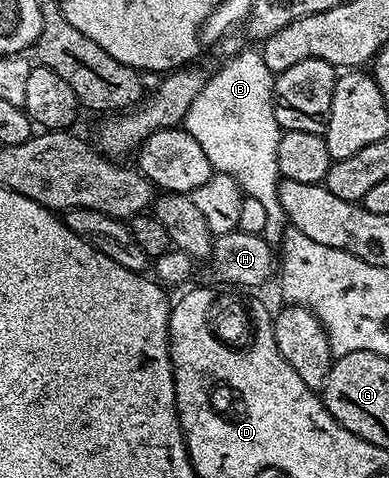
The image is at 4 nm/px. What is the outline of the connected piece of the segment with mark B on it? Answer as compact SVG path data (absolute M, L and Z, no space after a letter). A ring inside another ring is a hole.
M258 50L243 51L235 55L216 75L212 74L201 93L189 105L189 113L185 120L185 129L201 145L205 157L209 157L209 165L215 167L216 172L221 175L228 175L237 181L237 185L243 190L244 195L257 197L261 205L269 212L265 220L265 229L262 237L266 243L279 245L283 242L283 232L289 224L285 217L285 209L281 209L279 200L279 180L281 178L277 169L277 145L281 129L277 125L273 97L275 96L275 75L265 65L262 54Z

